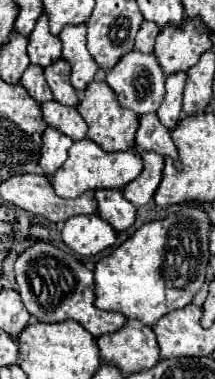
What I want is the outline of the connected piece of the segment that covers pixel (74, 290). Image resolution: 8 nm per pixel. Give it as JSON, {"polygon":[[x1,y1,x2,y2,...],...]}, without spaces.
{"polygon":[[36,242,32,248,26,248,18,256,16,284,24,306,38,322,52,324,72,318,82,324,94,338,116,332,126,324,126,316,122,316,122,312,106,312,94,306,94,272,88,270,76,256,60,250,50,242]]}

